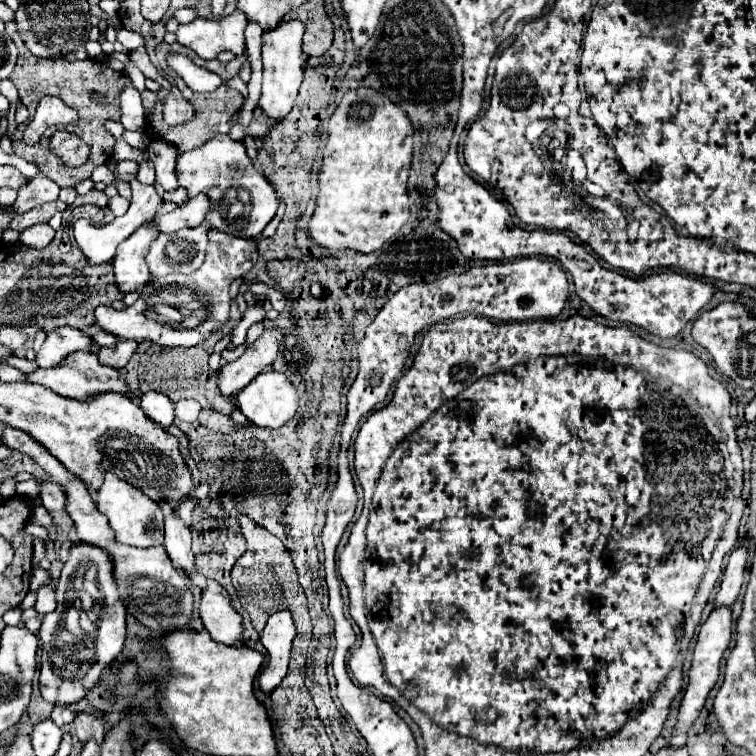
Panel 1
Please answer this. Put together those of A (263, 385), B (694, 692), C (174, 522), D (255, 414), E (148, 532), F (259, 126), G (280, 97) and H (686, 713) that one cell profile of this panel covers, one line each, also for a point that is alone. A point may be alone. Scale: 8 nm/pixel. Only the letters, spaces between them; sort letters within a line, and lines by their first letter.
A D
B H
C
E
F
G

